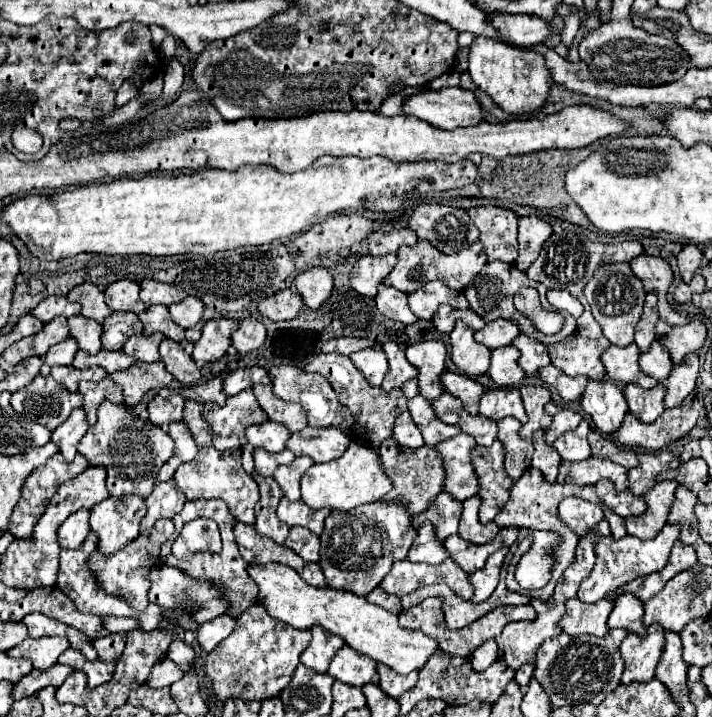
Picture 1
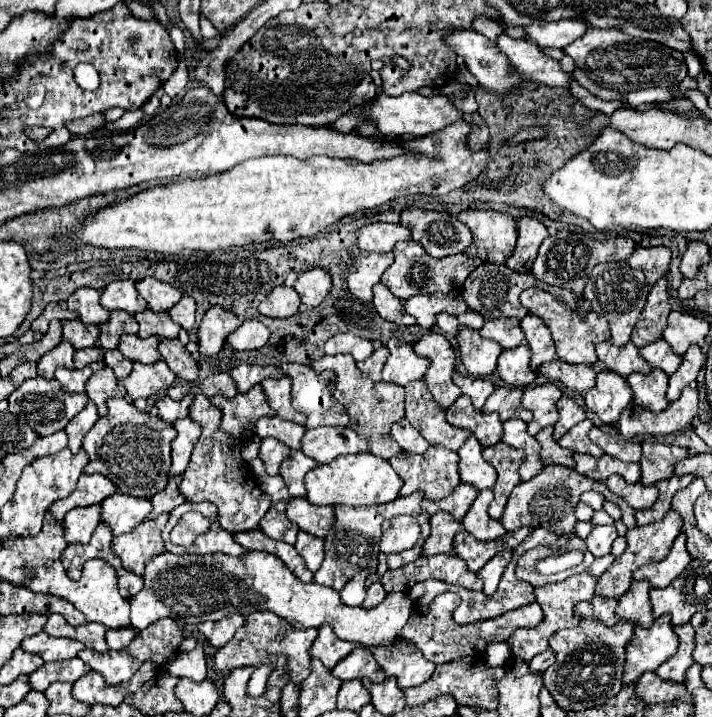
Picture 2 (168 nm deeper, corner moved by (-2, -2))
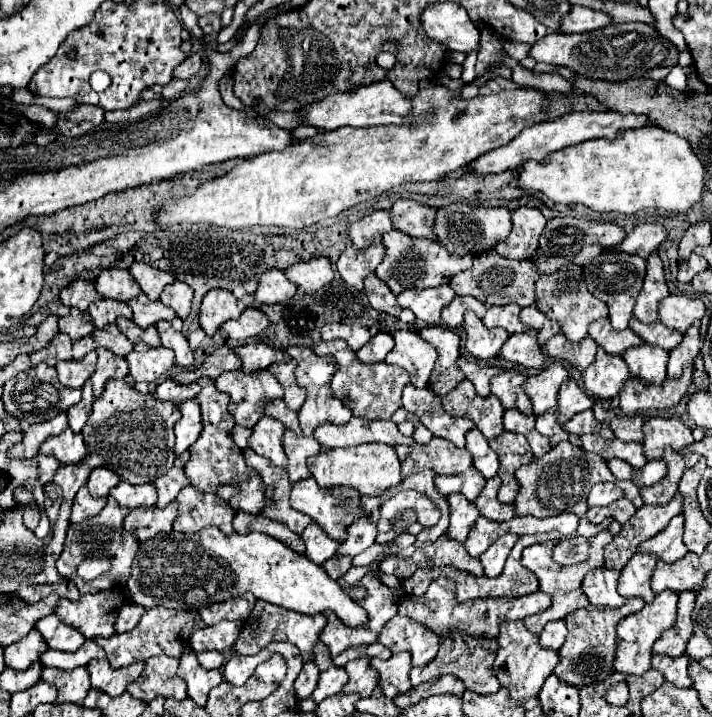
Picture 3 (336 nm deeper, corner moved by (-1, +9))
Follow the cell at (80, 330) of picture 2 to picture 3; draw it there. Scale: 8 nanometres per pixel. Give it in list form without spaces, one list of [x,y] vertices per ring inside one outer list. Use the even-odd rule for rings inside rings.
[[[71,308],[69,316],[59,318],[59,332],[65,332],[71,336],[71,340],[79,340],[87,334],[91,334],[95,326],[91,324],[91,316],[87,312],[79,312],[77,308]]]

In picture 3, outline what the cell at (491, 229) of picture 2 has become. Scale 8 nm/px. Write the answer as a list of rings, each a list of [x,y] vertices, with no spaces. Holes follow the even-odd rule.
[[[461,202],[441,206],[435,216],[433,224],[433,234],[437,236],[439,244],[449,252],[449,254],[481,254],[489,252],[495,248],[497,242],[505,240],[505,236],[511,232],[511,210],[501,206],[501,208],[471,208]]]

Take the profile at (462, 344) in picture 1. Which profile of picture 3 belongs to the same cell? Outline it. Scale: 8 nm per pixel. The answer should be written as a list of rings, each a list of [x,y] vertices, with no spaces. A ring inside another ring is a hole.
[[[471,310],[465,312],[463,328],[467,332],[465,348],[479,360],[497,358],[501,346],[509,338],[509,332],[503,328],[485,328],[481,318],[477,318],[475,312],[471,312]]]

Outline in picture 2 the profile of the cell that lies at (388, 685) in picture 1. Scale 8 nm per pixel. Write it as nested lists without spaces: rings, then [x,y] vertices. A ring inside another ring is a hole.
[[[400,637],[390,649],[378,647],[378,651],[374,651],[374,659],[384,669],[386,677],[394,677],[398,681],[402,691],[428,681],[436,667],[432,661],[424,659],[424,655],[404,637]]]

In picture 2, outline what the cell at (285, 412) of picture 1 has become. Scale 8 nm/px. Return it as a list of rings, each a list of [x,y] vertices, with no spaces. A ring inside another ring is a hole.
[[[284,375],[280,379],[264,379],[262,381],[262,387],[264,387],[264,393],[268,397],[268,403],[270,407],[274,409],[274,413],[280,417],[280,419],[286,419],[286,421],[294,421],[298,425],[304,425],[306,423],[306,415],[298,413],[292,403],[290,403],[290,379]]]

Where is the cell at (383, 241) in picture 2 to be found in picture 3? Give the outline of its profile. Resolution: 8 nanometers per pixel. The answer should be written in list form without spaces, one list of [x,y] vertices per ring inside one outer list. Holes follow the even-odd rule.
[[[377,210],[349,226],[349,238],[353,246],[357,248],[367,248],[371,244],[381,242],[381,234],[393,230],[391,226],[391,216],[387,210]]]

